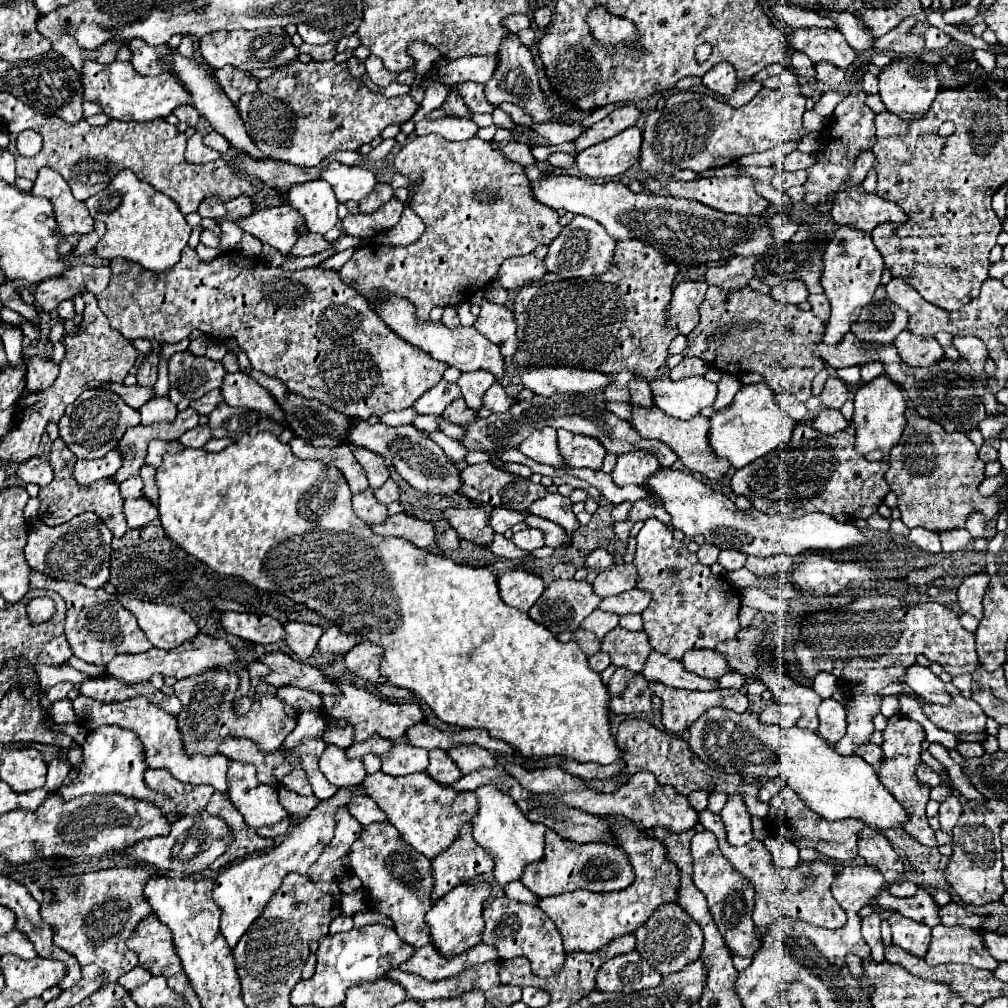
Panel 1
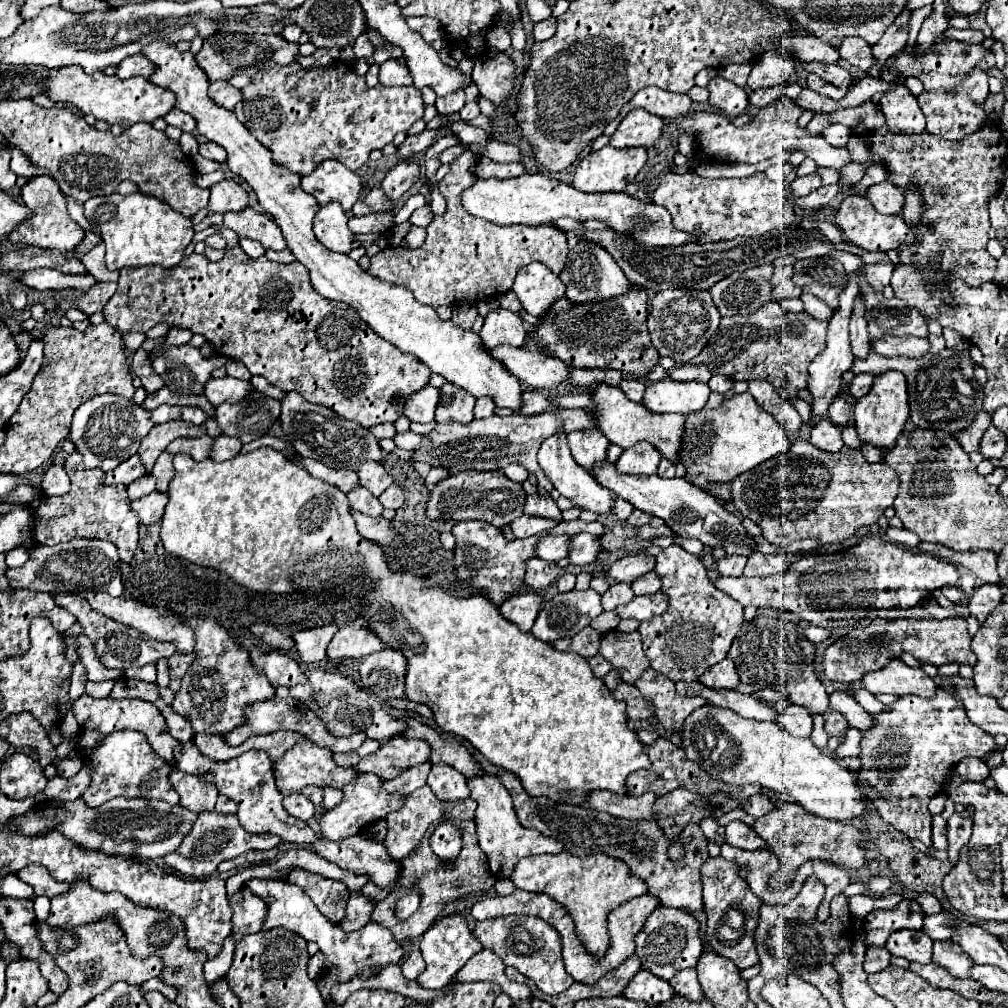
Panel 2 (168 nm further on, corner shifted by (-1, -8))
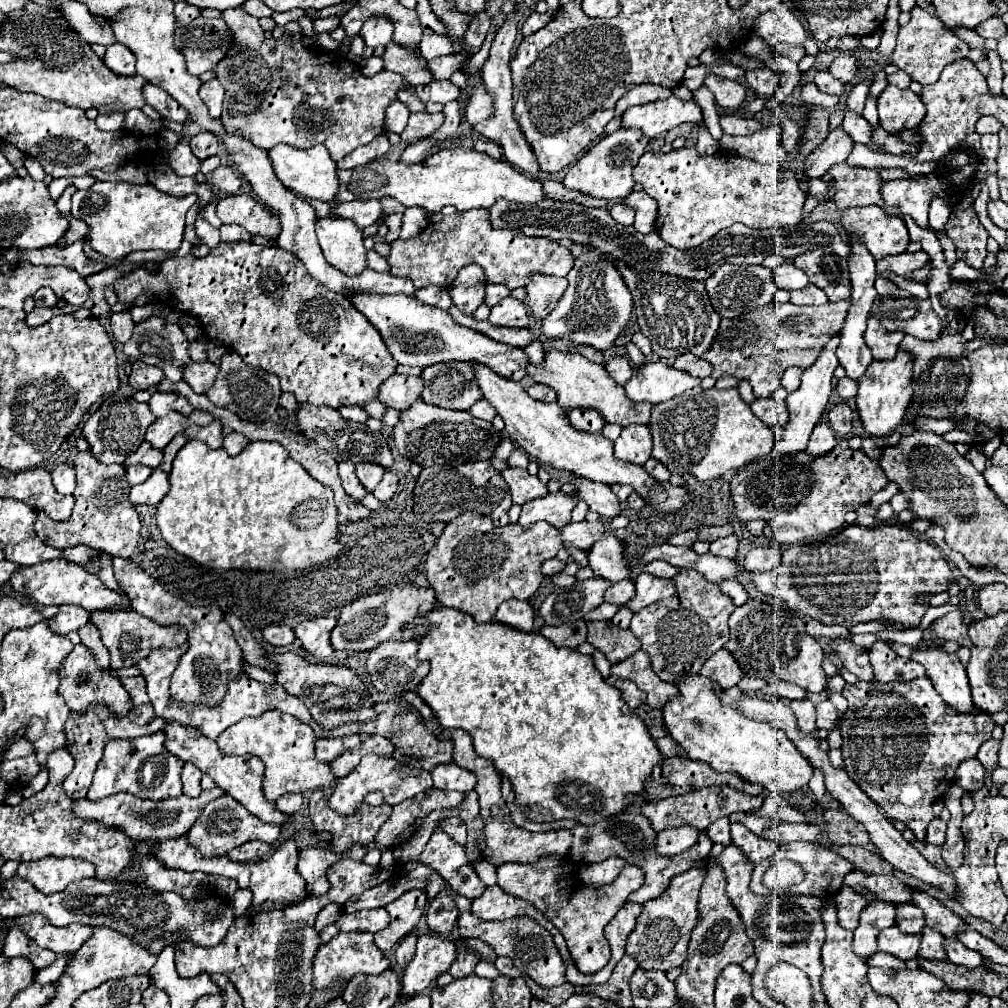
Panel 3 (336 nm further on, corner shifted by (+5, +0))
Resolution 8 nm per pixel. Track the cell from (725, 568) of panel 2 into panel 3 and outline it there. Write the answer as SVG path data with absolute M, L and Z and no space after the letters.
M731 535L731 537L725 537L725 539L717 539L717 541L713 541L711 543L711 553L713 555L717 555L717 557L735 557L735 553L737 553L737 545L739 545L739 541L737 541L737 537L735 535Z

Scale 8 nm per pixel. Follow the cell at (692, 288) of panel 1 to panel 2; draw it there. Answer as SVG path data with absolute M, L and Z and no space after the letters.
M667 289L657 293L651 299L651 311L649 311L649 333L651 341L657 347L661 357L673 357L677 365L685 363L687 359L693 359L709 341L711 333L715 333L719 325L719 311L713 305L713 299L709 291L697 291L697 289Z

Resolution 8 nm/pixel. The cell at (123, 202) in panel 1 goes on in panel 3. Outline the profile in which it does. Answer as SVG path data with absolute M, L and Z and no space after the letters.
M97 181L87 191L77 191L73 195L71 215L75 219L83 219L89 225L91 249L95 249L97 253L109 259L119 259L133 251L179 249L183 231L185 231L185 215L195 201L197 201L195 195L177 199L157 191L149 183L131 185L125 181L119 181L119 183Z

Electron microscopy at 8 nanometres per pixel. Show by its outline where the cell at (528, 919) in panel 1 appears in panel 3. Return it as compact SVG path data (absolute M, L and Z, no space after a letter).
M461 913L457 921L459 933L463 939L475 937L485 941L497 955L511 957L515 967L523 973L527 973L535 983L541 987L557 987L565 983L565 963L561 955L557 953L557 947L553 945L553 939L547 929L537 925L529 917L515 917L513 921L479 921L473 917L473 913Z

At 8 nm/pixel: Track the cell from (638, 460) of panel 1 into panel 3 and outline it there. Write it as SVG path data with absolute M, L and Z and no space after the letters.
M647 425L623 427L615 441L615 457L635 465L643 465L651 457L651 433Z

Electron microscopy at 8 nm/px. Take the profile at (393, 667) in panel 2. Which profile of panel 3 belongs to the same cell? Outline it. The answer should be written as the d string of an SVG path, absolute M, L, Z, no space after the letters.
M383 641L369 651L369 679L381 693L415 691L429 673L429 661L417 659L419 641Z

